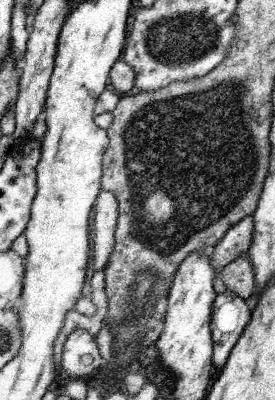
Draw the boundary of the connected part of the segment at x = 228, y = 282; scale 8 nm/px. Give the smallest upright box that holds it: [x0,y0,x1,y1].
[218,256,254,301]

